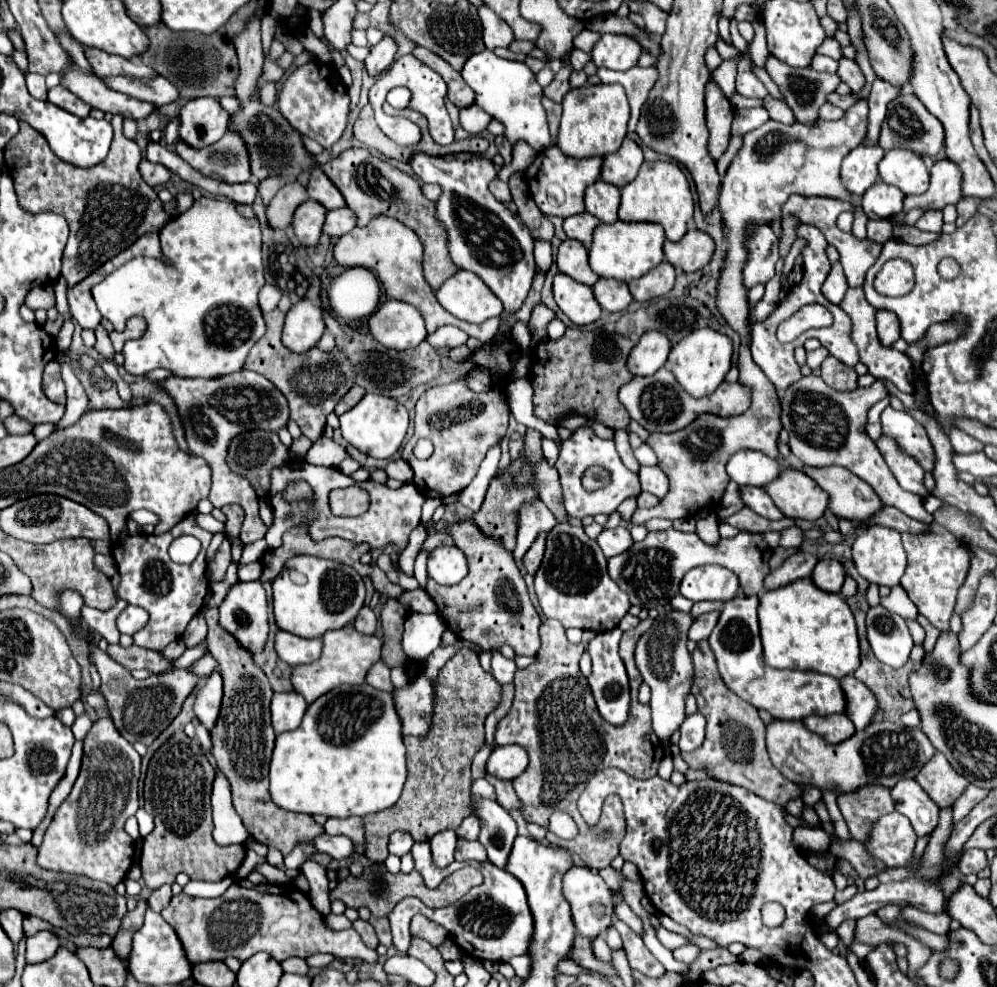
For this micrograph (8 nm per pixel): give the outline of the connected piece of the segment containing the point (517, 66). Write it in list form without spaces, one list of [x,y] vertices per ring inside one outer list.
[[[482,50],[480,54],[468,58],[460,74],[476,94],[474,102],[492,118],[504,124],[504,136],[510,146],[514,146],[516,142],[526,142],[537,152],[550,146],[546,110],[542,106],[542,88],[524,62],[504,60],[490,50]]]

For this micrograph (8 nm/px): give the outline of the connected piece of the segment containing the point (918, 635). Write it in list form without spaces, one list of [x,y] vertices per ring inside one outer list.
[[[906,620],[906,624],[915,645],[922,645],[925,639],[925,630],[916,620]]]

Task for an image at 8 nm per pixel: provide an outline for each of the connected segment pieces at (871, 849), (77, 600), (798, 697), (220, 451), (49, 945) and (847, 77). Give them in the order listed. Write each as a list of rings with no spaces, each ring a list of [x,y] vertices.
[[[886,814],[872,824],[870,836],[864,842],[866,852],[884,862],[888,868],[906,866],[916,844],[916,834],[906,816]]]
[[[66,590],[66,592],[60,594],[60,612],[62,612],[68,620],[72,618],[72,622],[76,622],[76,620],[80,618],[82,606],[84,606],[84,602],[82,602],[82,598],[80,598],[78,592]]]
[[[758,596],[734,598],[726,602],[716,628],[708,638],[726,686],[740,694],[740,698],[752,704],[754,708],[764,708],[772,714],[772,718],[780,720],[802,720],[810,714],[828,716],[846,712],[846,696],[836,678],[828,678],[816,672],[778,670],[764,662],[756,608]]]
[[[240,370],[236,374],[204,380],[204,378],[178,378],[172,376],[162,382],[162,386],[170,392],[170,396],[176,400],[184,430],[188,448],[192,454],[204,458],[212,470],[212,490],[210,490],[210,502],[216,508],[222,508],[226,504],[238,504],[244,508],[244,524],[240,540],[244,544],[256,542],[264,538],[266,526],[260,520],[258,514],[258,498],[250,482],[226,466],[226,450],[230,444],[230,438],[254,430],[264,428],[266,432],[278,432],[278,428],[284,428],[288,422],[288,402],[284,394],[262,374]]]
[[[38,932],[30,938],[26,938],[26,962],[28,964],[38,964],[46,962],[56,954],[60,948],[60,940],[54,932]]]
[[[840,58],[840,68],[838,68],[838,76],[842,82],[846,82],[850,86],[850,90],[856,94],[862,90],[864,86],[864,74],[862,70],[858,68],[858,64],[854,60],[848,60],[848,58]]]

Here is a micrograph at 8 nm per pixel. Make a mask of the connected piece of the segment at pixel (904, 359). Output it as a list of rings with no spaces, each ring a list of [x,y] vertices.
[[[848,288],[844,300],[840,302],[840,308],[850,316],[852,320],[852,342],[856,342],[858,354],[860,354],[860,362],[868,368],[868,372],[874,378],[886,378],[890,382],[894,382],[898,386],[898,390],[912,394],[914,386],[912,386],[912,362],[906,354],[894,350],[894,348],[886,348],[880,344],[878,334],[876,334],[876,322],[874,322],[874,314],[876,308],[870,306],[864,298],[864,290],[862,288]]]

